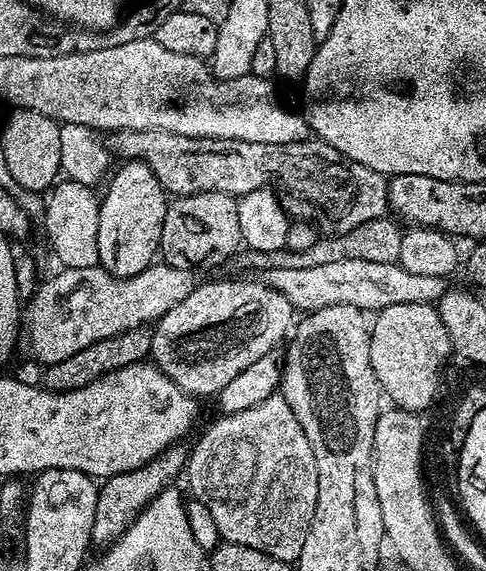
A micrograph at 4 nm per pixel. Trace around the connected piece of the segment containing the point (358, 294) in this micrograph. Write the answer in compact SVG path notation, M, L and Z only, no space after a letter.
M340 260L313 268L273 268L262 271L261 278L272 290L281 292L281 296L285 296L291 307L299 312L320 310L333 304L353 304L353 308L364 312L378 312L393 304L435 304L449 289L447 278L405 272L398 261Z

